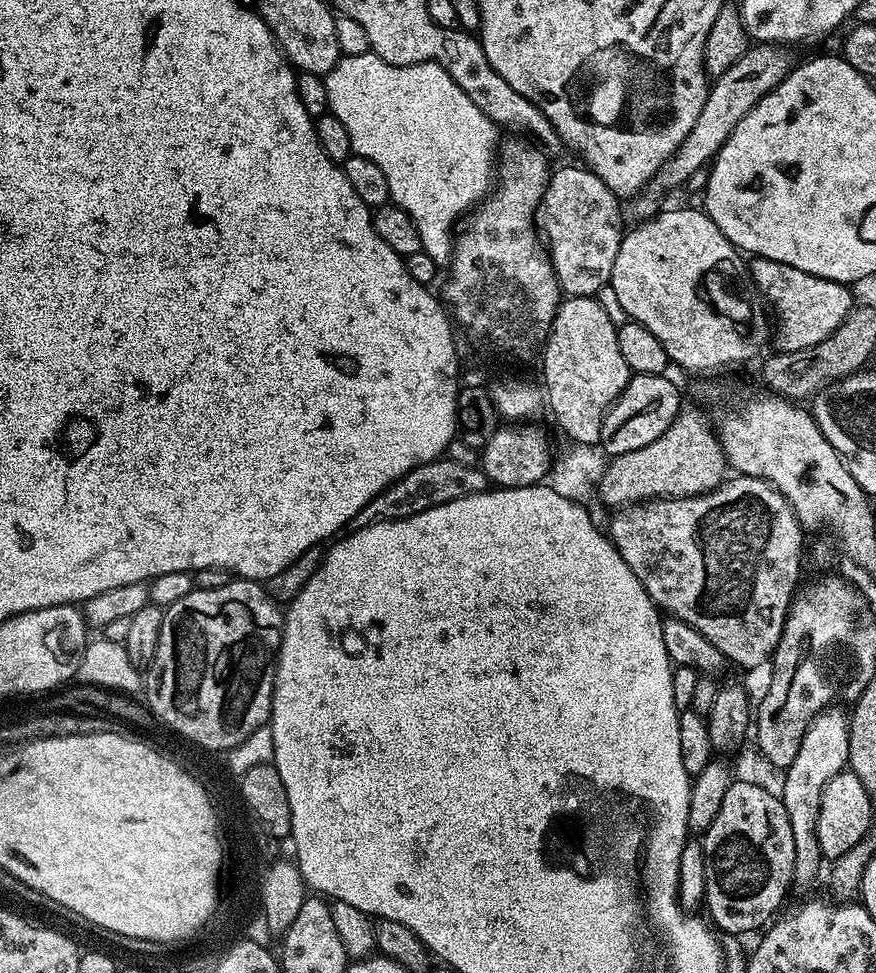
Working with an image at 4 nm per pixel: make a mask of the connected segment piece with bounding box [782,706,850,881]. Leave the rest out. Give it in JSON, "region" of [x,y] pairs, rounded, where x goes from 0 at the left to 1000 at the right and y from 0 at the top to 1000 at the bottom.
{"region":[[[946,726],[928,738],[916,758],[916,767],[911,767],[911,775],[908,777],[906,783],[902,783],[902,787],[894,794],[895,814],[893,813],[893,821],[897,828],[897,837],[902,841],[902,853],[906,853],[906,901],[910,905],[927,904],[936,896],[938,881],[932,861],[932,845],[938,822],[938,812],[943,808],[943,804],[947,804],[947,800],[965,792],[968,783],[968,741],[970,736],[965,729],[962,732],[961,729],[954,727]]]}

